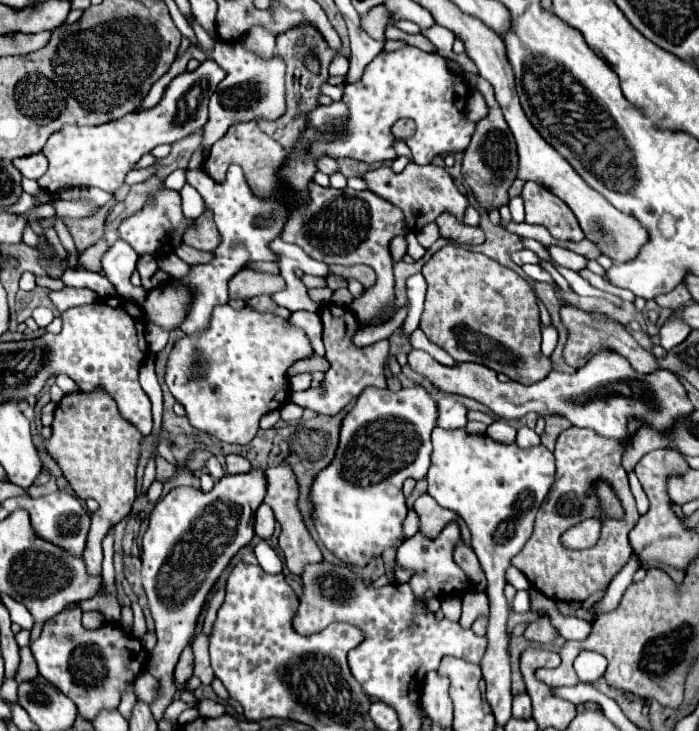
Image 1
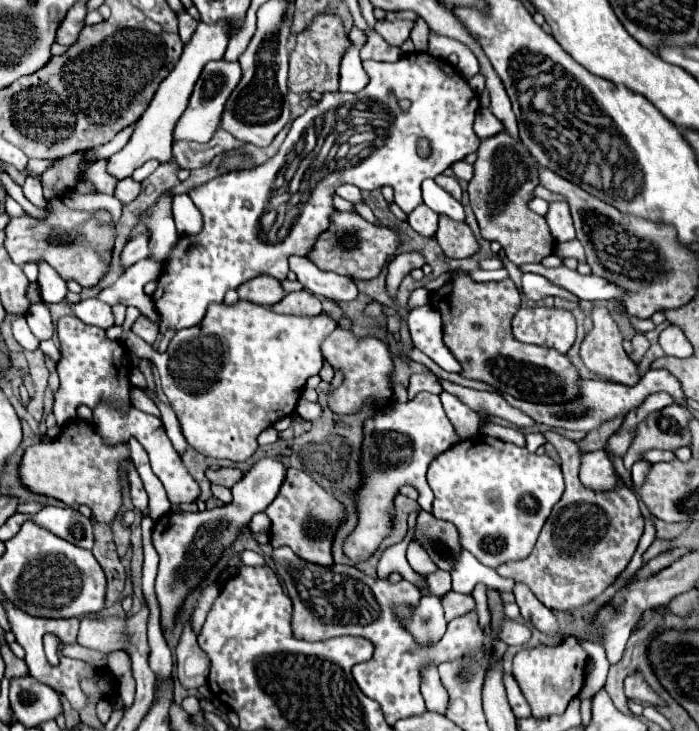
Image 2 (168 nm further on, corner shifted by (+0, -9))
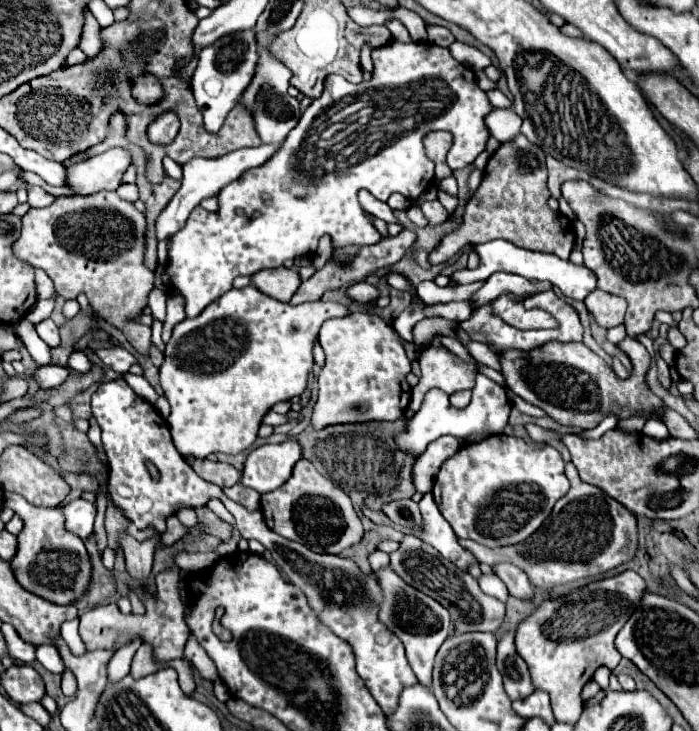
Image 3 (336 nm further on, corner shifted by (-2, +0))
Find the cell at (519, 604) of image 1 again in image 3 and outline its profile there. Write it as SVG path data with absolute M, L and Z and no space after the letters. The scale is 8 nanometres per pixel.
M490 573L490 575L480 575L478 583L480 583L480 589L482 589L486 595L496 597L496 599L500 599L500 601L506 603L506 599L508 599L506 585L504 585L494 573Z

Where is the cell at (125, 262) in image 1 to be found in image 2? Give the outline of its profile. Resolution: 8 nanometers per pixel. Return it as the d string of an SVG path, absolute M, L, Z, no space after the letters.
M148 232L146 234L140 234L140 236L136 236L134 240L130 240L126 246L124 246L124 250L122 250L122 254L120 254L120 264L122 264L122 268L130 268L132 264L136 264L138 260L144 260L144 258L148 258Z

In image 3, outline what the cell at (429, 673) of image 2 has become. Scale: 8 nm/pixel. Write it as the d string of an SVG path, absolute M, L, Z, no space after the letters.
M388 565L378 569L378 571L372 571L372 575L376 577L376 581L382 589L382 595L384 595L384 601L380 603L378 619L404 643L406 657L410 661L410 667L412 667L414 675L418 677L418 681L422 685L426 685L430 689L434 655L436 655L436 651L440 649L440 645L444 643L444 639L450 633L450 615L448 615L448 611L438 601L424 595L422 591L416 591L408 583L402 583L402 579Z

